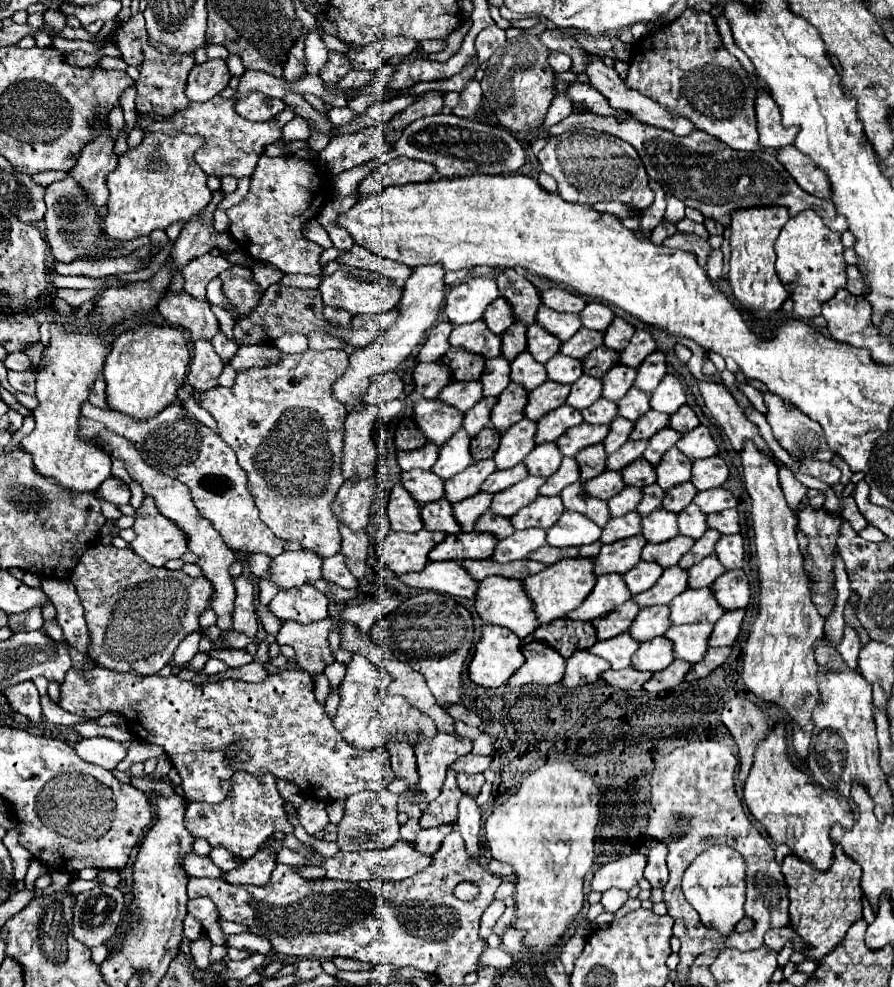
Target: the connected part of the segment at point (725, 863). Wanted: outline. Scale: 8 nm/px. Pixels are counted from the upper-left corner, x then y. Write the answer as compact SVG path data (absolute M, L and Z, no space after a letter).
M714 844L704 850L684 872L682 892L686 900L698 910L702 924L716 930L722 936L734 932L738 920L744 918L744 900L746 900L746 864L740 852L728 848L728 844Z

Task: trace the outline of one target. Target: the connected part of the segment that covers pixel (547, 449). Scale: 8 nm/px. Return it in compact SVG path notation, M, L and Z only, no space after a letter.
M556 442L538 444L524 460L530 474L546 476L546 478L560 468L560 462L562 462L562 452L558 450Z

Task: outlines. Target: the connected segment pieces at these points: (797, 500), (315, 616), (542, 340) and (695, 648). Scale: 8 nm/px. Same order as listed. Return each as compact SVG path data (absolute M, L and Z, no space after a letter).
M778 464L778 466L780 466L780 486L782 486L784 494L786 494L788 506L790 506L794 512L798 512L802 500L806 498L806 490L808 490L808 488L802 486L784 464Z
M304 584L300 588L288 588L288 592L278 592L272 602L268 604L268 608L284 622L284 620L298 620L302 624L308 624L308 622L314 622L314 620L322 620L322 618L328 618L328 598L318 590L314 588L312 584Z
M530 324L528 326L528 352L538 360L538 362L548 362L556 352L560 352L560 340L554 338L546 328L540 328L540 324Z
M700 622L700 624L682 624L672 626L664 636L672 640L674 654L678 660L688 660L690 664L700 662L704 652L708 650L708 638L712 634L714 624Z

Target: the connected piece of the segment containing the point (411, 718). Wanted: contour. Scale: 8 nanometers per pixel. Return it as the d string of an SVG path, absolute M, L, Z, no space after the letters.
M354 654L352 662L346 668L346 676L340 684L340 706L338 712L334 714L334 724L342 732L342 736L358 746L358 748L384 748L386 742L390 740L402 740L404 734L410 734L410 744L418 740L418 734L434 736L436 726L424 712L416 712L404 696L388 694L388 684L392 682L390 676L380 674L376 664L372 664L368 658L362 654Z

